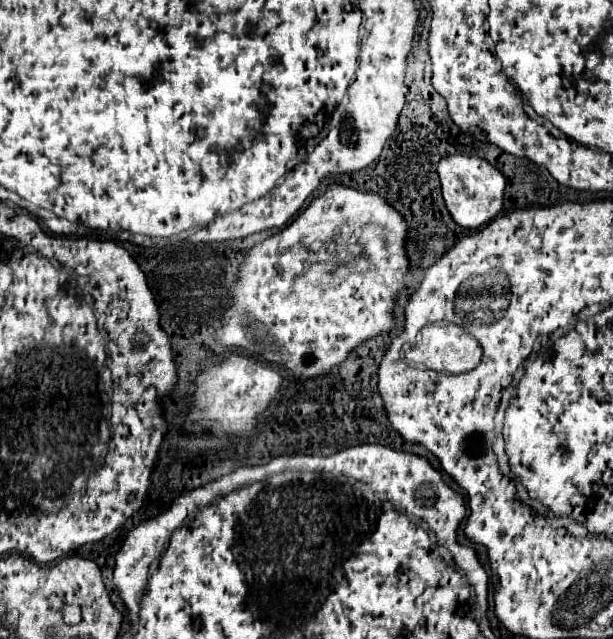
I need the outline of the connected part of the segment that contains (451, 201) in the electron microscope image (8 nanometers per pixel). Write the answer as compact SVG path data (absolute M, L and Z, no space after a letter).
M451 155L439 161L437 173L441 179L445 205L457 225L467 229L479 229L503 211L505 177L485 159L475 155Z

